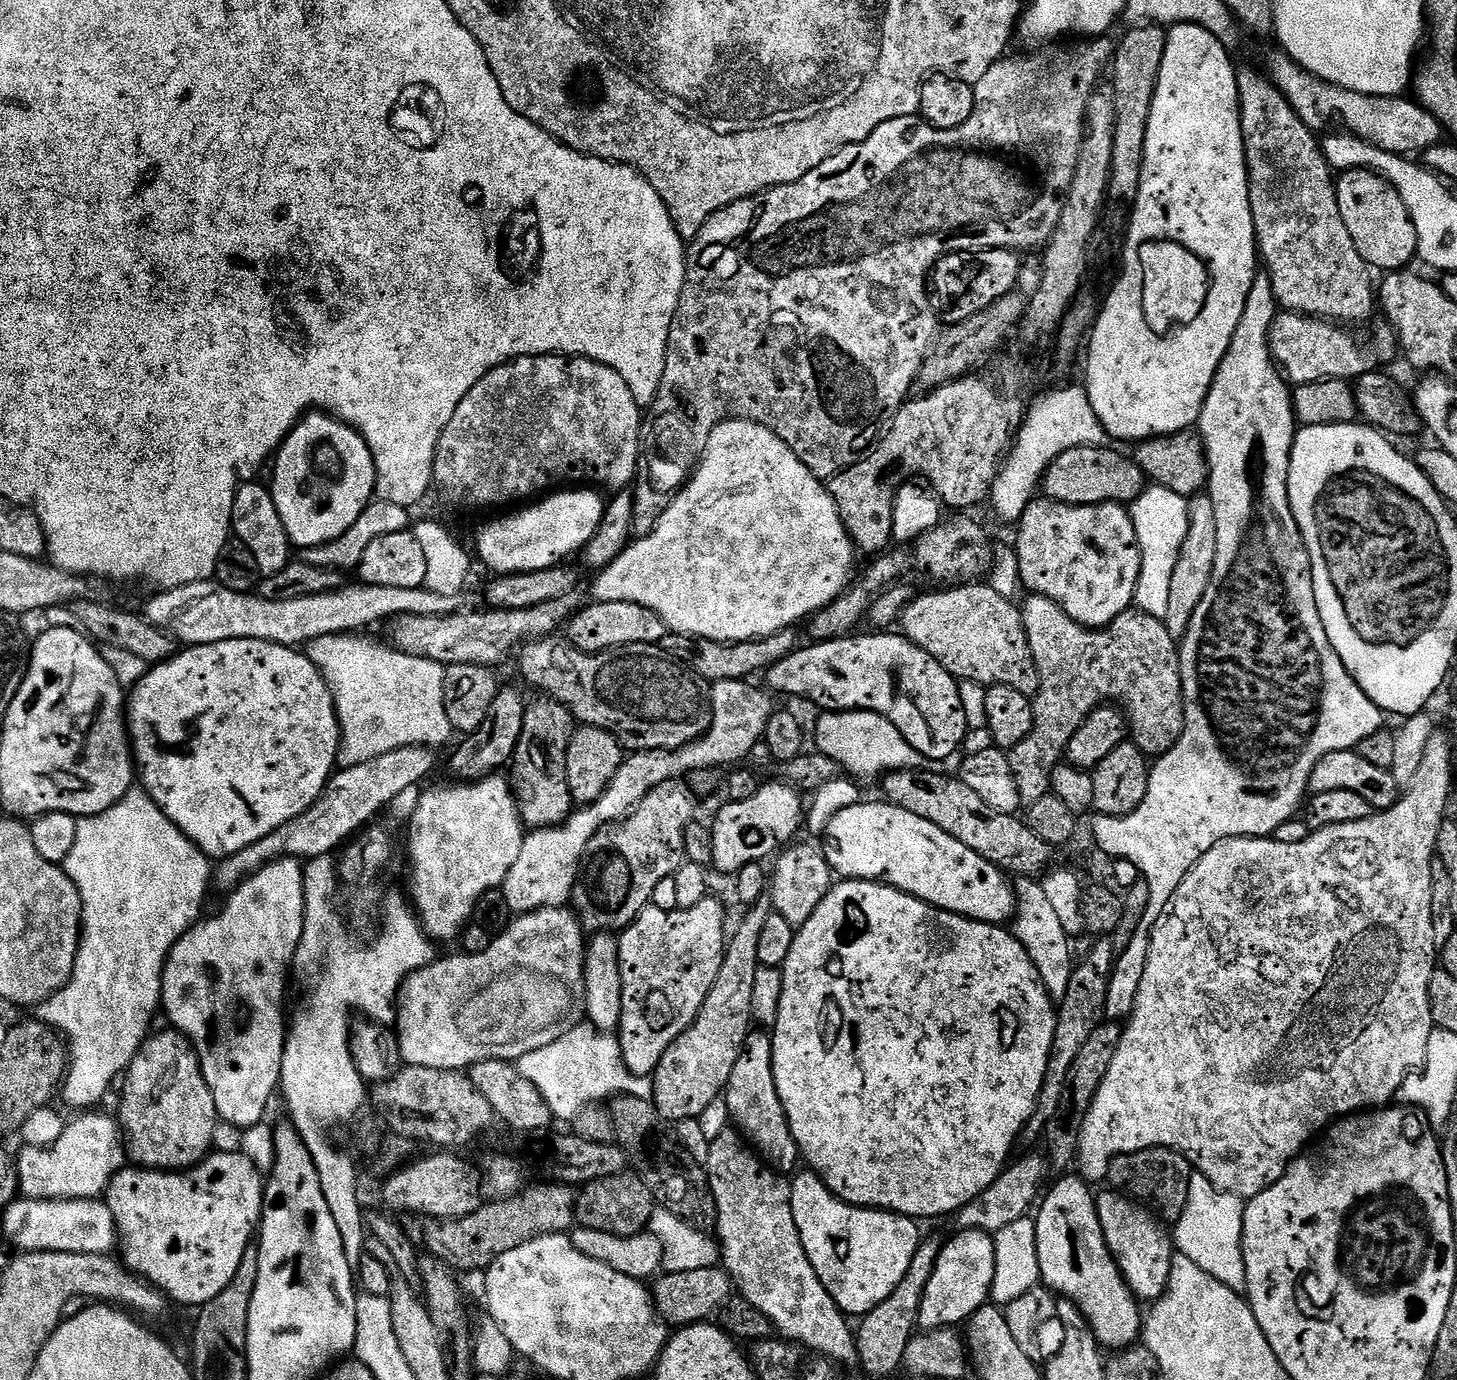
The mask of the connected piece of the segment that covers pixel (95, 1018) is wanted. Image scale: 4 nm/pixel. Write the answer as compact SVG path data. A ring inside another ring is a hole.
M133 786L110 810L82 816L76 821L78 835L63 870L78 886L82 898L80 949L74 974L62 990L39 1005L38 1019L64 1037L70 1049L70 1067L62 1085L62 1100L76 1110L95 1109L108 1092L112 1079L123 1077L130 1062L148 1039L151 1019L161 1007L164 963L185 932L201 919L204 895L210 892L210 860L202 849L156 804L143 787Z

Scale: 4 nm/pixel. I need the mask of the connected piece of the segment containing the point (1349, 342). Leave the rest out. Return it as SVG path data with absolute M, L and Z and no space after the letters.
M1281 311L1272 320L1272 326L1268 330L1268 346L1272 349L1272 359L1276 361L1281 373L1293 385L1309 384L1319 380L1347 380L1355 381L1356 377L1364 376L1368 372L1375 372L1381 366L1388 366L1395 356L1398 356L1398 341L1395 331L1391 324L1381 322L1372 333L1368 340L1360 341L1352 332L1347 332L1347 327L1339 323L1315 316L1303 316L1301 312Z

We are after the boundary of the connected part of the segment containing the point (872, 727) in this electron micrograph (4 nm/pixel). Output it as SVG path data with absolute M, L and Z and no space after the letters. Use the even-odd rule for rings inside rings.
M857 710L855 712L824 712L821 717L816 724L815 747L822 754L834 758L834 762L838 762L845 773L853 772L856 776L880 778L889 772L897 772L900 768L925 767L924 756L918 754L918 750L914 750L914 746L910 746L910 742L906 742L906 738L902 738L902 734L898 734L898 730L889 720L878 714Z

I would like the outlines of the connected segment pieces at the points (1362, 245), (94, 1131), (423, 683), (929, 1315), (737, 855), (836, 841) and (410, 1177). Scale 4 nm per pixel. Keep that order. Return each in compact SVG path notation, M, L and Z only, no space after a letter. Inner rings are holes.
M1371 168L1341 171L1336 180L1336 197L1342 222L1346 222L1346 230L1350 230L1350 238L1354 238L1354 246L1358 246L1358 254L1362 254L1369 269L1381 268L1384 274L1398 272L1417 259L1418 234L1410 210L1406 210L1398 190L1379 171Z
M86 1112L65 1125L58 1142L50 1148L23 1145L16 1156L17 1183L23 1197L33 1200L99 1199L113 1177L127 1163L123 1129L112 1115Z
M347 634L307 641L308 660L314 662L314 666L322 674L334 698L336 717L340 723L340 752L336 755L337 765L340 768L358 766L362 762L370 762L378 754L386 754L402 746L422 744L425 748L439 749L439 744L446 743L451 736L454 736L450 718L446 718L445 665L426 658L408 656L404 652L393 650L387 643L375 644L364 636L366 635Z
M960 1230L955 1234L957 1236L949 1244L941 1247L934 1274L930 1274L930 1282L926 1282L918 1321L921 1329L963 1325L982 1305L989 1303L992 1295L995 1239L989 1233L978 1230Z
M761 783L754 798L725 803L725 808L717 814L716 821L710 824L713 869L717 868L720 872L734 874L742 870L742 866L767 861L768 855L771 857L777 850L791 845L797 839L796 831L804 820L804 804L800 801L801 793L786 783L775 783Z
M879 803L852 804L833 814L822 847L837 877L874 880L983 924L1004 926L1013 919L1016 893L1002 869L974 854L970 846L962 846L958 838L950 838L946 830L938 830L934 822L893 804Z
M440 1150L435 1153L437 1156L428 1156L425 1160L420 1160L417 1164L411 1162L395 1169L392 1176L384 1184L384 1204L385 1209L399 1214L419 1214L421 1216L433 1216L434 1218L456 1219L457 1216L468 1216L474 1210L478 1210L482 1203L480 1188L482 1192L482 1176L475 1172L466 1161L463 1155L453 1154L448 1150Z

